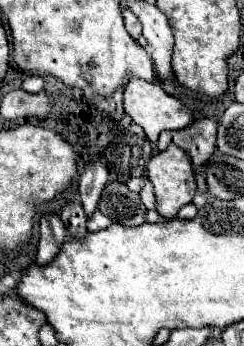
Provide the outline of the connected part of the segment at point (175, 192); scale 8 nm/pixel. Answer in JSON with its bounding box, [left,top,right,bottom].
[146,143,196,219]

